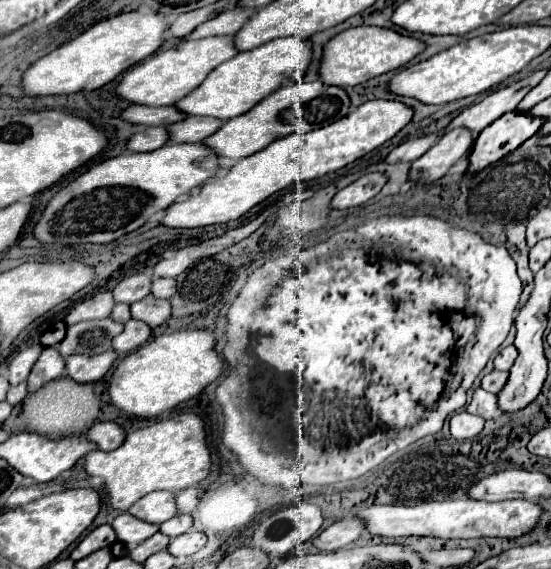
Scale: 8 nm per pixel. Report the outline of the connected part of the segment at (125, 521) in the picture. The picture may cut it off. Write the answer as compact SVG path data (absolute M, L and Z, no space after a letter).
M119 514L115 520L113 520L113 530L117 534L117 538L125 544L141 544L143 540L147 540L149 536L153 536L159 526L155 524L149 524L149 522L143 522L131 514Z

